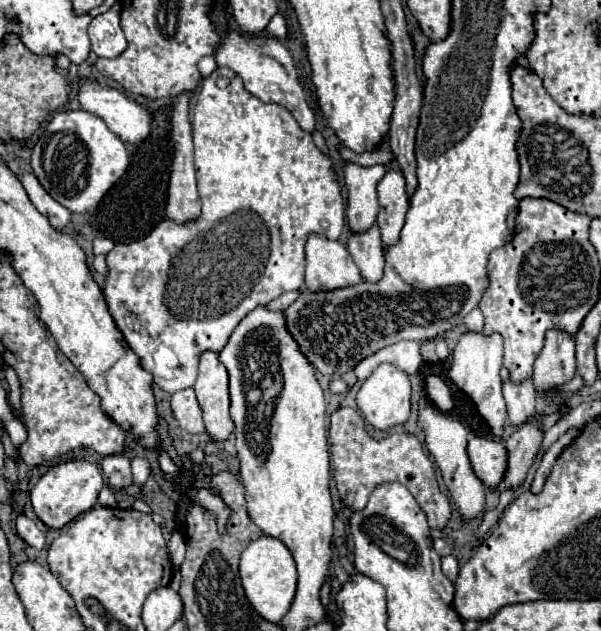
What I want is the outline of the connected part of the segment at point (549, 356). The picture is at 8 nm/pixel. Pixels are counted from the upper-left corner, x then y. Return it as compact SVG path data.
M548 330L546 344L536 358L532 382L538 392L552 392L572 380L576 372L574 338L560 330Z

